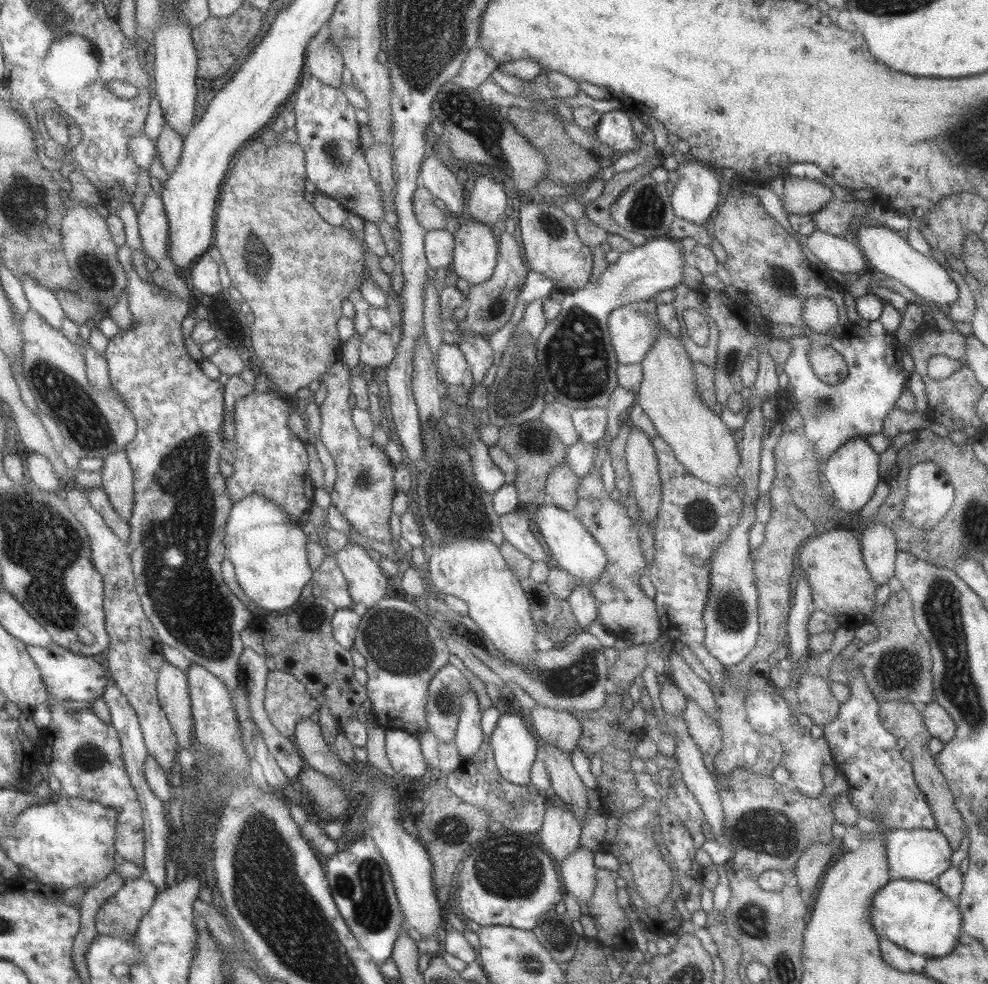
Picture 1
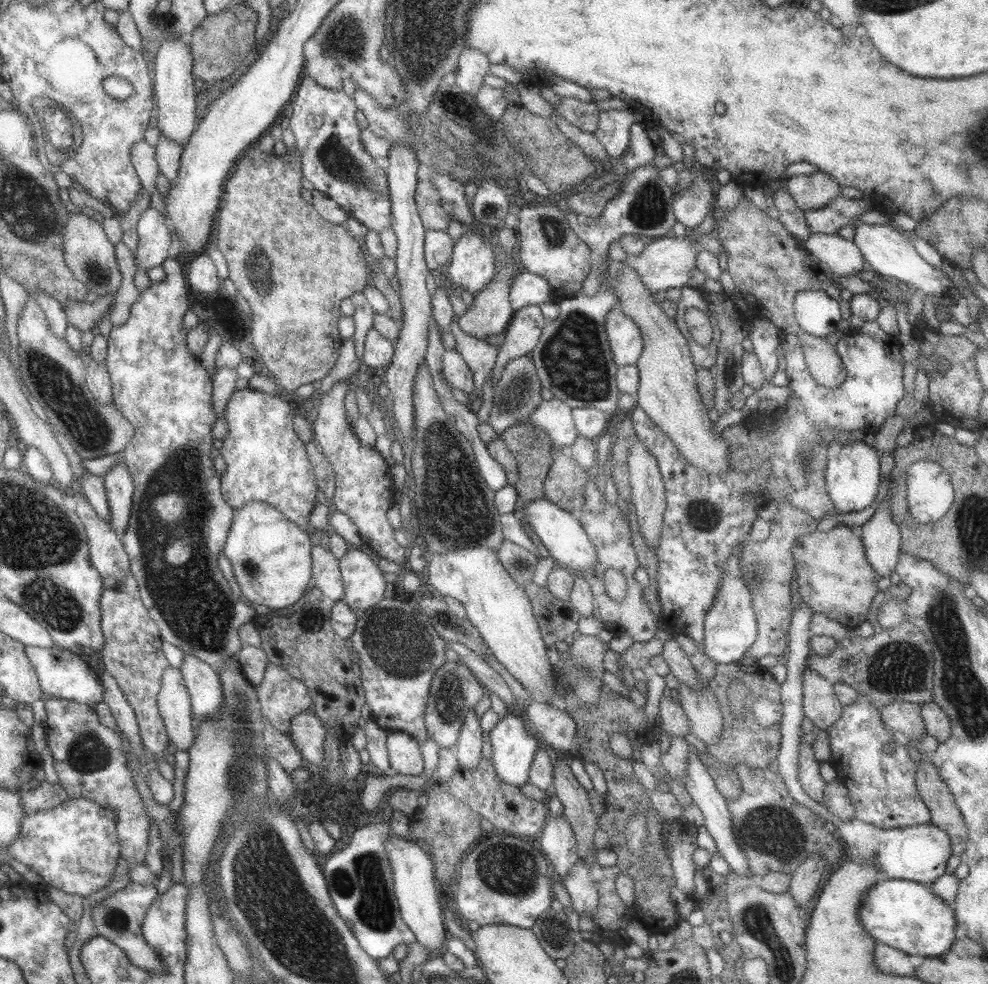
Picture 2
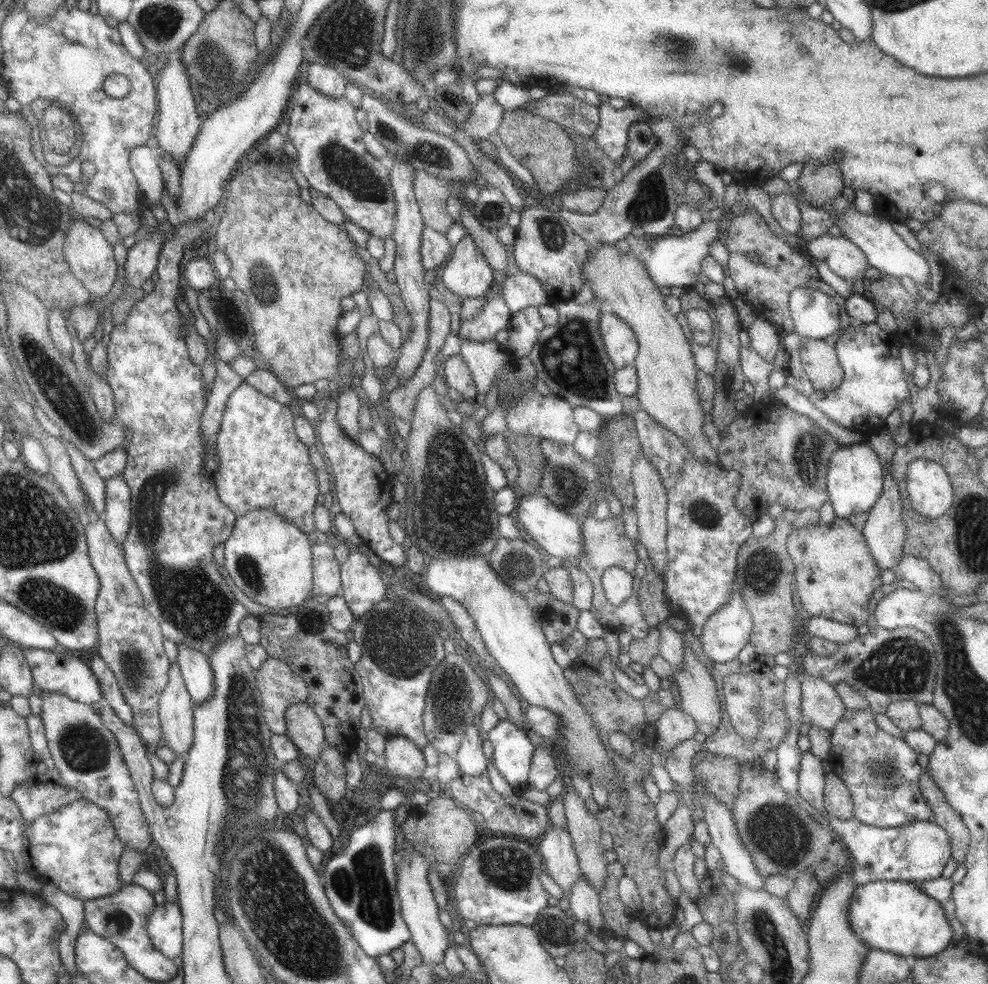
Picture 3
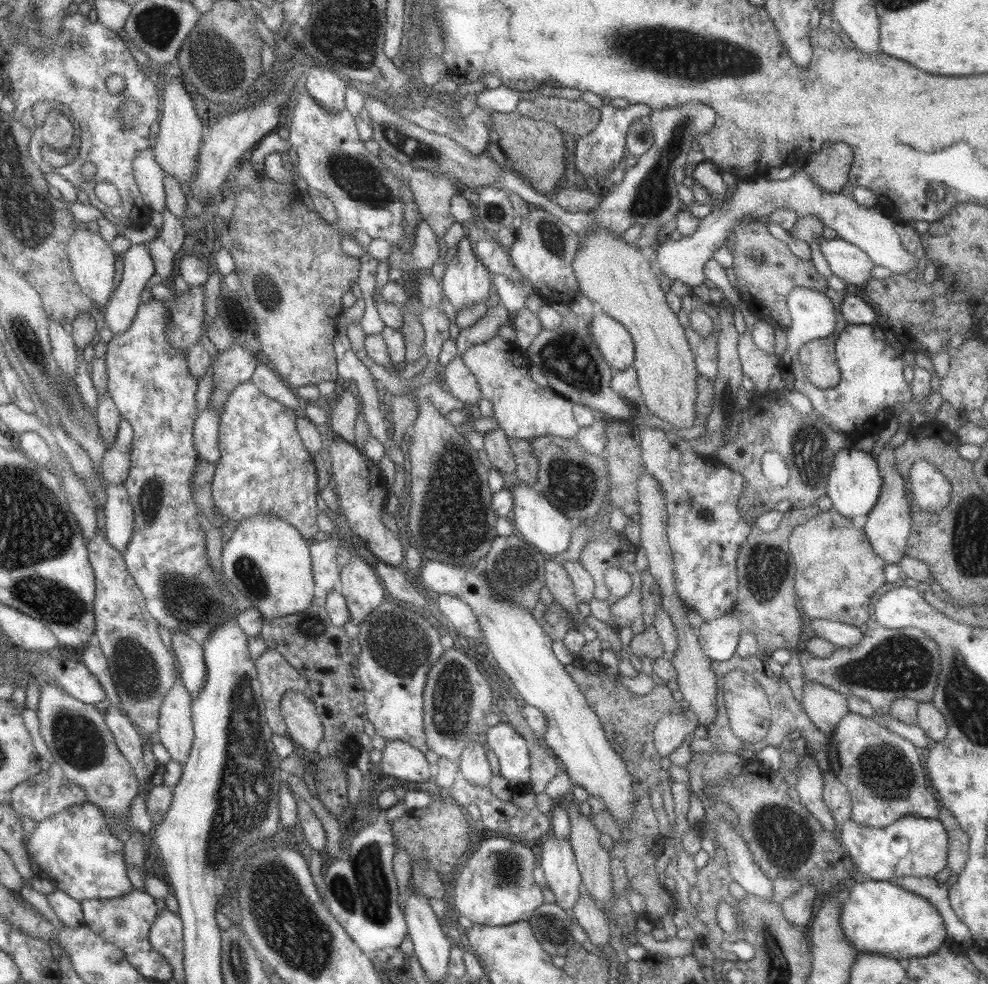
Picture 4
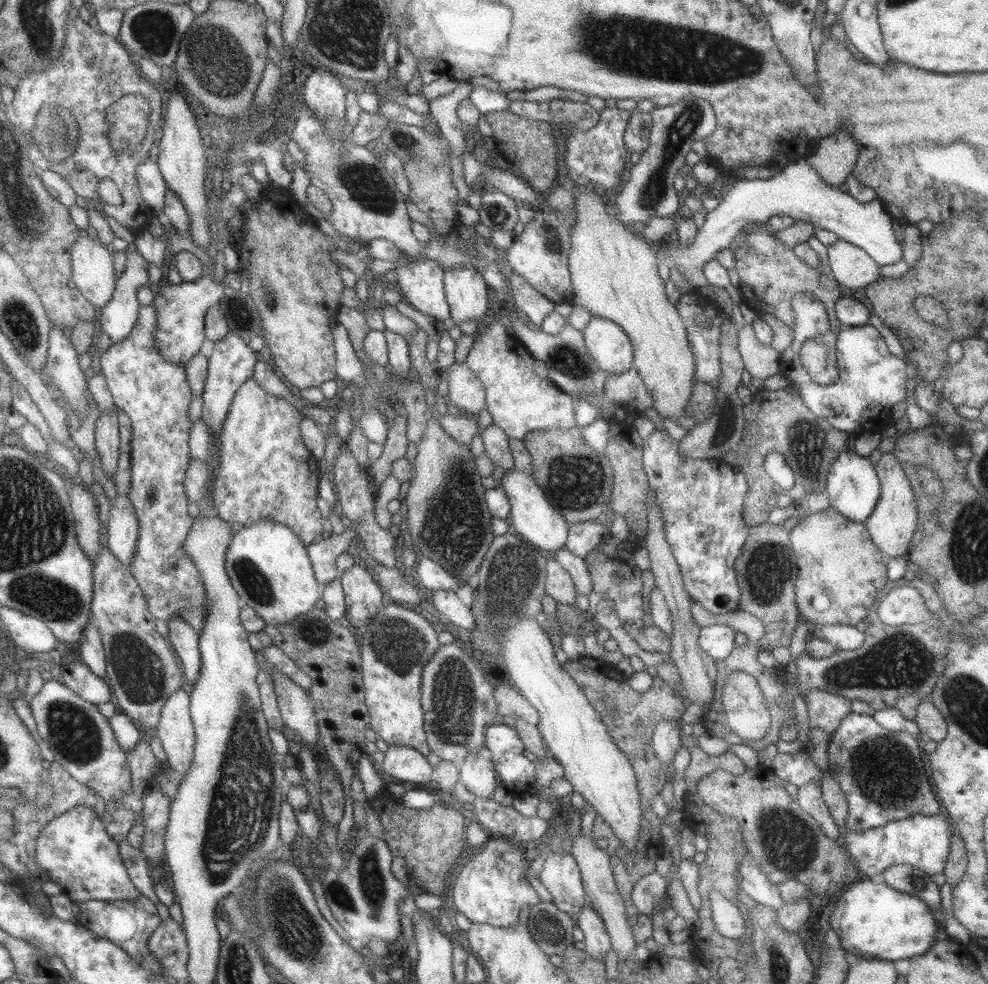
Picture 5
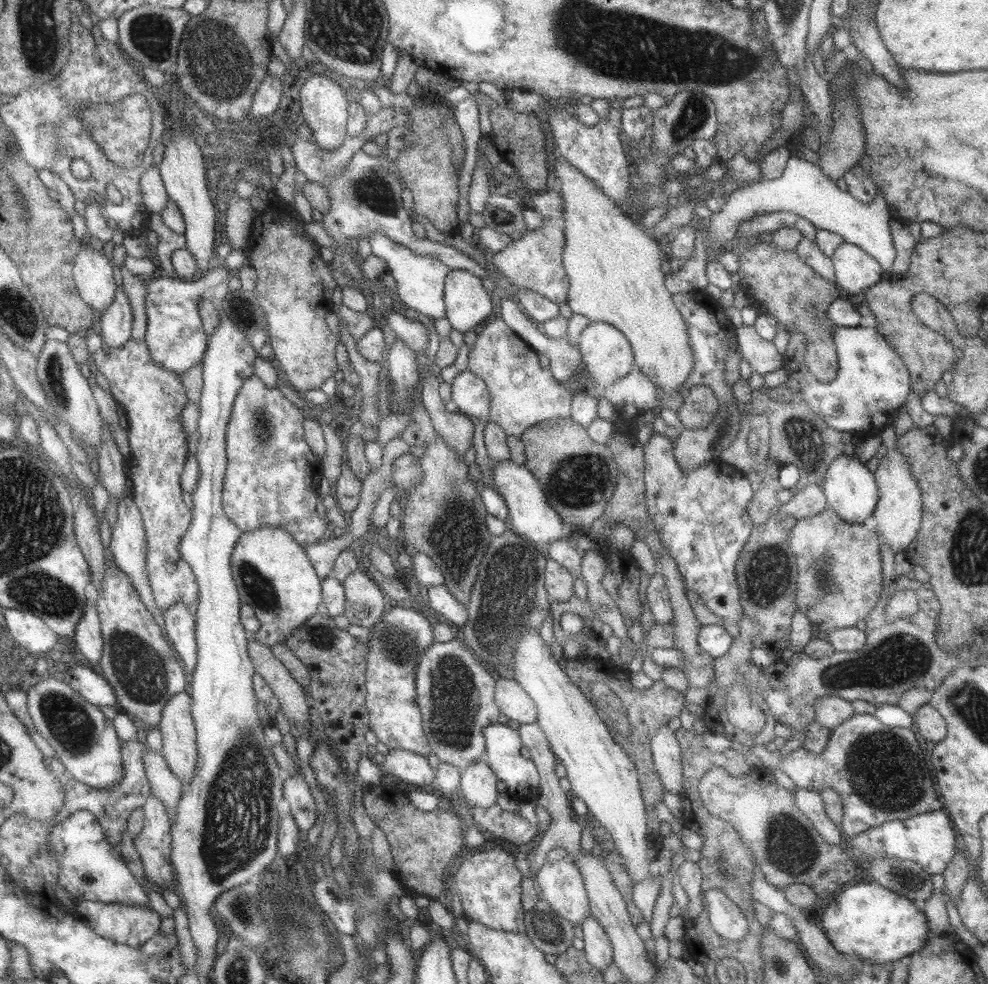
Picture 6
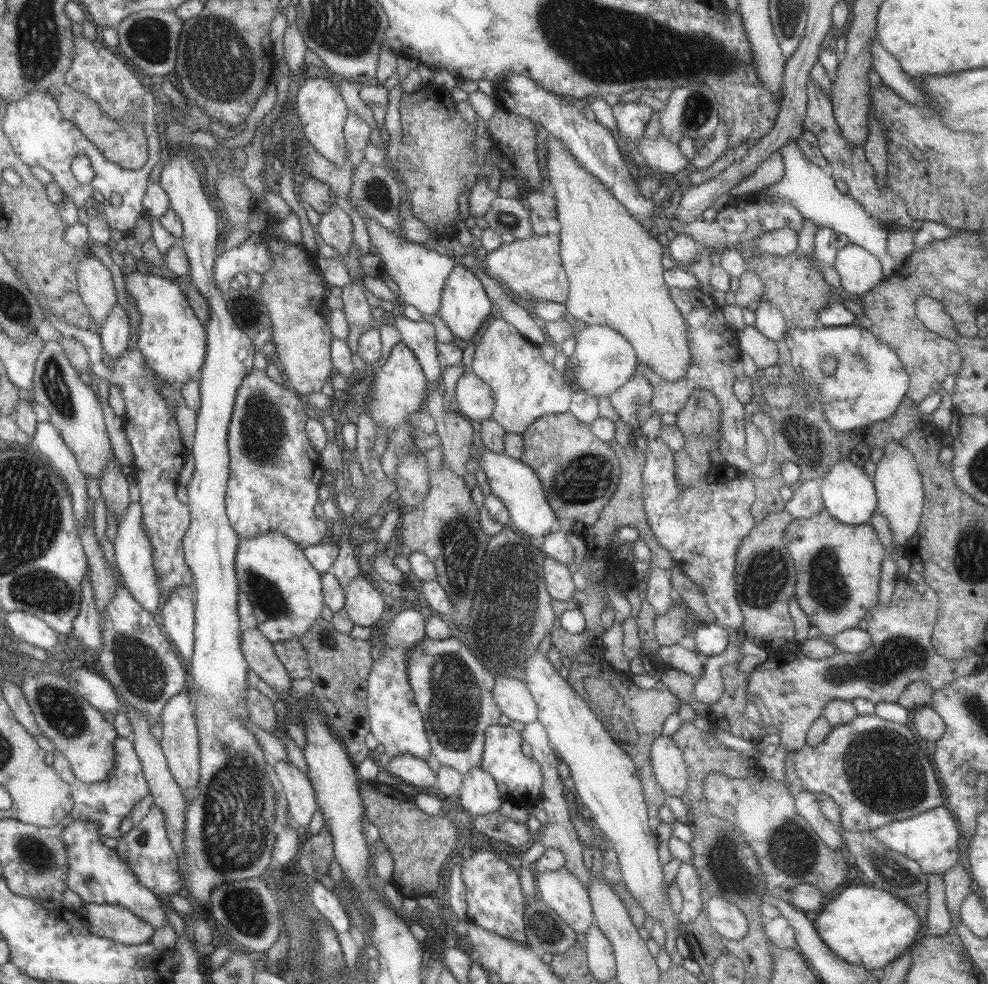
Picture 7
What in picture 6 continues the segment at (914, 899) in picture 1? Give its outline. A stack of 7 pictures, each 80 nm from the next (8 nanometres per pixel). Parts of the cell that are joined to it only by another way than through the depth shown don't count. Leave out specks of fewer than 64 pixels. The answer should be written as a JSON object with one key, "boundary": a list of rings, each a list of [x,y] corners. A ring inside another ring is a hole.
{"boundary":[[[874,882],[847,885],[830,899],[820,921],[825,936],[839,954],[855,956],[867,964],[890,965],[905,961],[928,938],[928,926],[921,904]]]}

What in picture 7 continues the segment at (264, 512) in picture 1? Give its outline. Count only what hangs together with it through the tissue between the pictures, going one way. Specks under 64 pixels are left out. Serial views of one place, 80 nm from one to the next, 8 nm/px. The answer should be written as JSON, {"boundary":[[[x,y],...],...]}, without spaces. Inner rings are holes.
{"boundary":[[[266,532],[253,538],[241,538],[235,553],[234,569],[238,592],[245,594],[251,604],[257,630],[269,643],[301,639],[303,633],[320,618],[323,608],[320,574],[305,558],[304,552],[280,532]]]}

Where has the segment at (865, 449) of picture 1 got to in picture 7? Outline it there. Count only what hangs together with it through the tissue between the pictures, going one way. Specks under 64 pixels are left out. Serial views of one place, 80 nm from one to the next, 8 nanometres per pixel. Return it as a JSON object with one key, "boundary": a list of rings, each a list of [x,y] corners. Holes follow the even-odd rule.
{"boundary":[[[848,458],[836,462],[819,481],[819,491],[824,509],[841,524],[866,523],[877,508],[876,494],[871,475],[861,466],[855,466]]]}

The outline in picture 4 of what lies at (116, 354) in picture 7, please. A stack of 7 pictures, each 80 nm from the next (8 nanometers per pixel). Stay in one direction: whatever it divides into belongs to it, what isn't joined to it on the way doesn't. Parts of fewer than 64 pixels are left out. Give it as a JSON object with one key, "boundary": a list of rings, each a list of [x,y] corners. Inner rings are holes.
{"boundary":[[[131,245],[121,256],[121,281],[116,283],[114,295],[104,305],[104,326],[113,335],[123,334],[130,327],[141,303],[139,294],[154,273],[154,260],[146,245]]]}

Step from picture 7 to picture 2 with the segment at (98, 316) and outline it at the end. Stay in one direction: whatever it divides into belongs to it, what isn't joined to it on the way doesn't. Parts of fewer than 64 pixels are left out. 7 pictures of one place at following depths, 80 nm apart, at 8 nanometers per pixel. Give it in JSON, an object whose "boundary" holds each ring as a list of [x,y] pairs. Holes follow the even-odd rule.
{"boundary":[[[73,209],[64,232],[64,252],[70,270],[74,273],[77,280],[87,285],[90,292],[93,292],[98,297],[115,294],[121,284],[119,280],[122,279],[122,276],[119,274],[119,270],[117,270],[113,244],[106,236],[101,224]]]}

